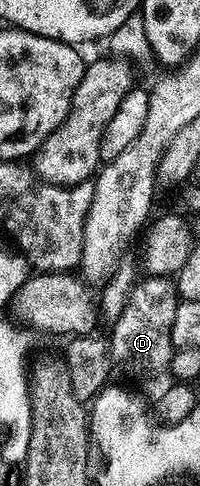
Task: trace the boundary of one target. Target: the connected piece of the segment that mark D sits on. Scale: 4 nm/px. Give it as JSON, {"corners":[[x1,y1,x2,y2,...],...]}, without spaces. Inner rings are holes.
{"corners":[[146,277,132,287,121,316,113,325,109,334,109,345,114,363,122,370,135,376,151,376,170,367,174,354,174,344,171,340,171,328,179,303,178,285,170,278],[165,288,165,292,161,290],[169,294,171,296,159,296]]}

